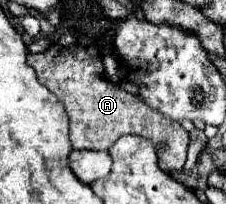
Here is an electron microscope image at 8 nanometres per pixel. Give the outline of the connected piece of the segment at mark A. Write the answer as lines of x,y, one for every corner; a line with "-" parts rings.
69,31
43,53
29,53
27,63
37,71
39,81
65,105
71,121
73,149
109,149
121,135
139,135
153,141
163,171
183,169
189,133
177,121
169,121
169,117
161,117
161,113
149,109
137,95
127,93
119,85
109,85
101,51
92,38

